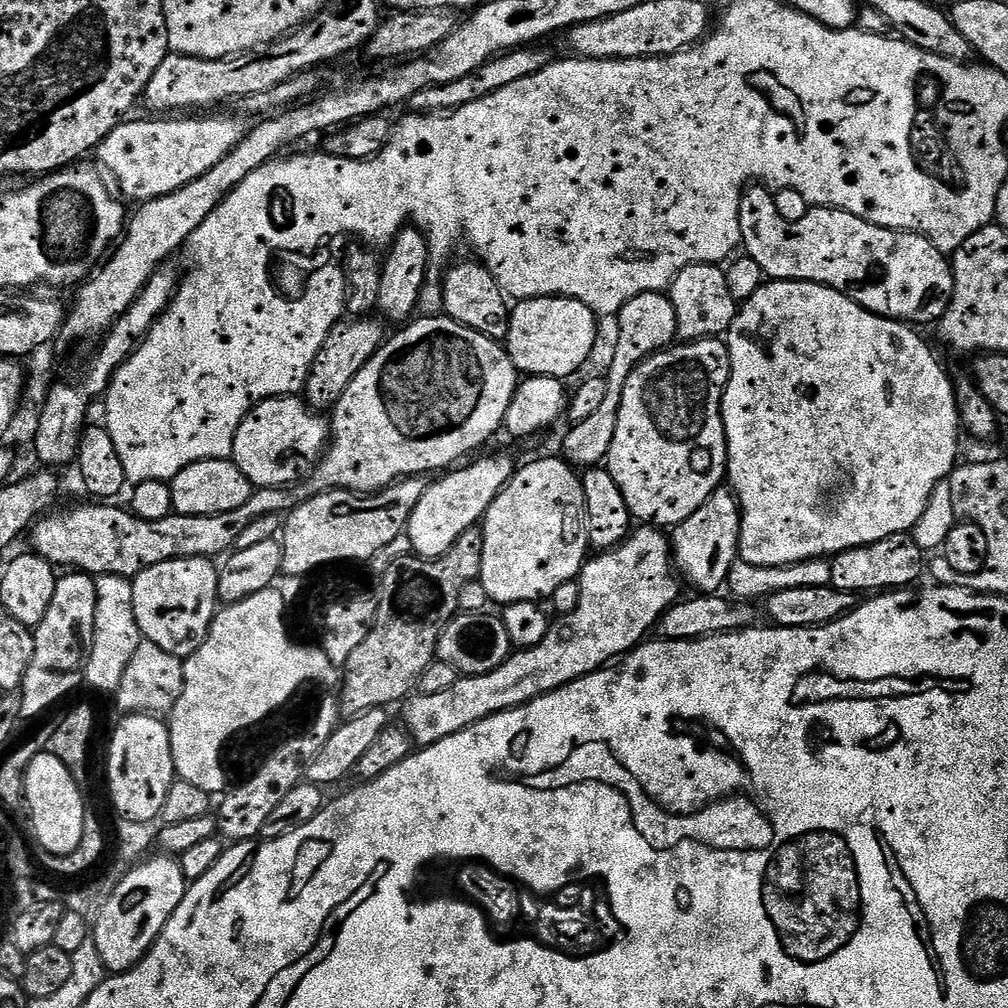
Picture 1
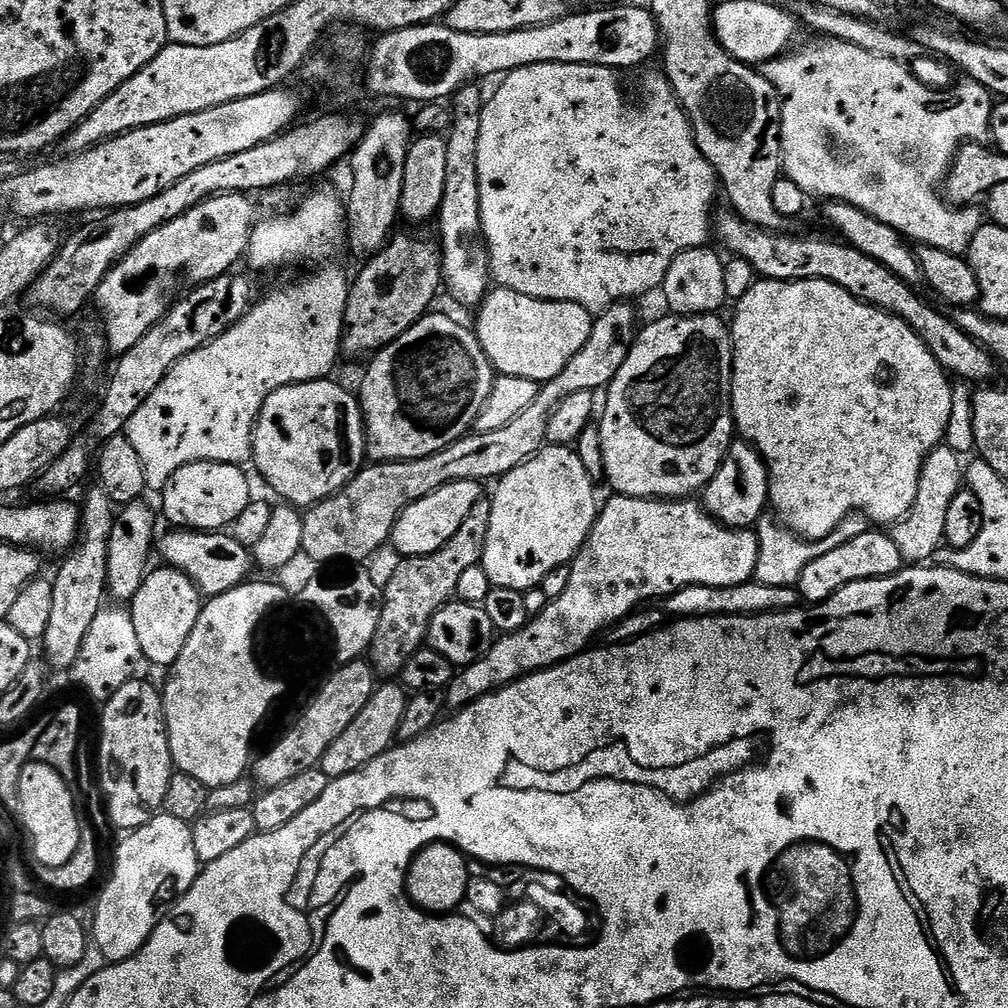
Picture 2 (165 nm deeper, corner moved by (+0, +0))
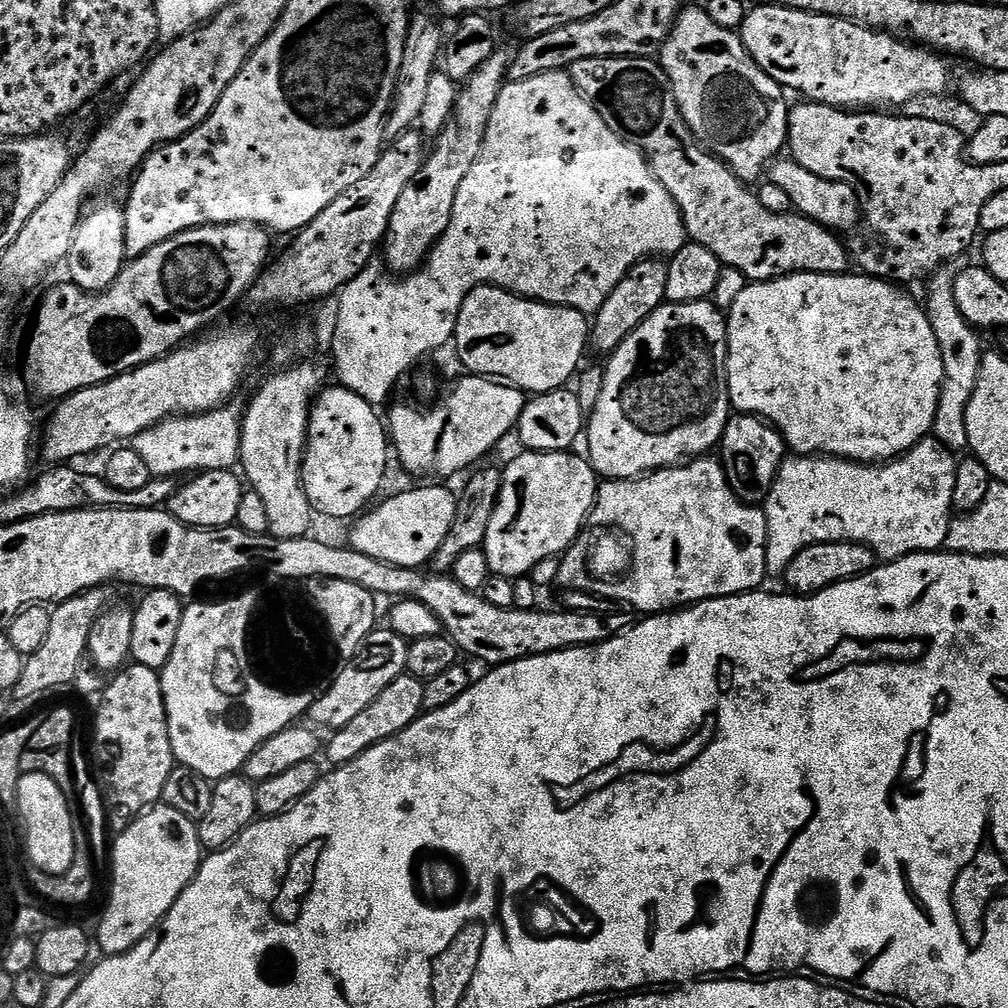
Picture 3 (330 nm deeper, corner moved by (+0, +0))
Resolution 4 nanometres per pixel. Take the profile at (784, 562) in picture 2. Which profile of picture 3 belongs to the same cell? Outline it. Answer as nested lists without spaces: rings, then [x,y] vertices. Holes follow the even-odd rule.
[[[935,438],[920,440],[903,456],[877,463],[875,466],[823,454],[793,455],[785,459],[777,470],[776,481],[773,482],[762,505],[768,531],[766,546],[768,576],[783,577],[785,570],[788,569],[788,563],[803,548],[839,540],[866,544],[884,562],[901,560],[903,556],[915,552],[934,552],[943,549],[950,517],[954,512],[952,499],[957,463],[954,452]]]

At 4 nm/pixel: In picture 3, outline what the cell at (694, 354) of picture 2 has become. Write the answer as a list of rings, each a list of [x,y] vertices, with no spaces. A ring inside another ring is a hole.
[[[699,300],[689,304],[669,304],[667,302],[655,308],[607,357],[608,364],[603,365],[604,381],[602,394],[598,394],[598,402],[586,420],[586,440],[588,436],[588,452],[586,459],[596,472],[597,477],[604,480],[635,480],[636,477],[660,468],[670,468],[683,464],[689,458],[700,458],[717,447],[730,419],[732,399],[728,396],[728,322],[725,313],[715,303]]]

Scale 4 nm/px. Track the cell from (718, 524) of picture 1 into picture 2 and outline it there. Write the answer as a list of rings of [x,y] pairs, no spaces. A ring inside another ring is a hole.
[[[743,438],[733,439],[718,474],[714,474],[711,482],[702,489],[702,503],[704,511],[719,524],[741,530],[755,529],[769,507],[768,465],[760,451]]]

